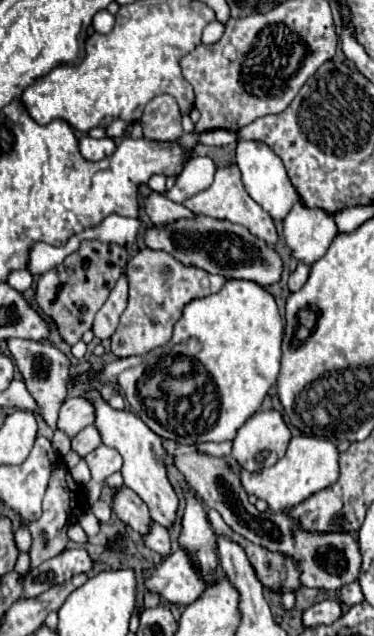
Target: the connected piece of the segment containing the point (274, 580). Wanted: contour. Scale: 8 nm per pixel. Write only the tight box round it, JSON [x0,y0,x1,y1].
[208,509,302,593]

